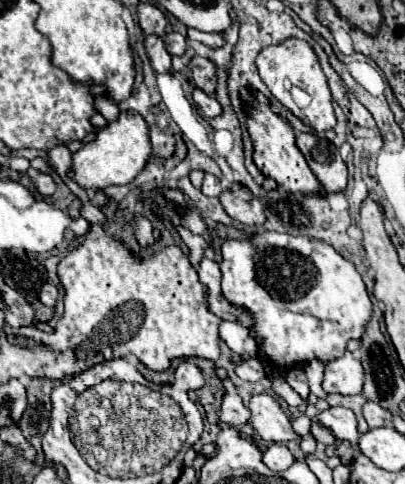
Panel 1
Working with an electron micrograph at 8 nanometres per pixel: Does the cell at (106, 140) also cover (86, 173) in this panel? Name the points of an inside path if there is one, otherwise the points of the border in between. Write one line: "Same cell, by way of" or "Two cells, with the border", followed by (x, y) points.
Same cell, by way of (100, 157)

